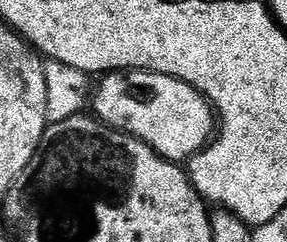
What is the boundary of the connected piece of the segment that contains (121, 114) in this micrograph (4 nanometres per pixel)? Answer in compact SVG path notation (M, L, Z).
M130 69L107 73L91 93L91 113L111 129L131 135L151 147L163 159L188 162L209 144L215 133L213 106L187 83L162 73Z

